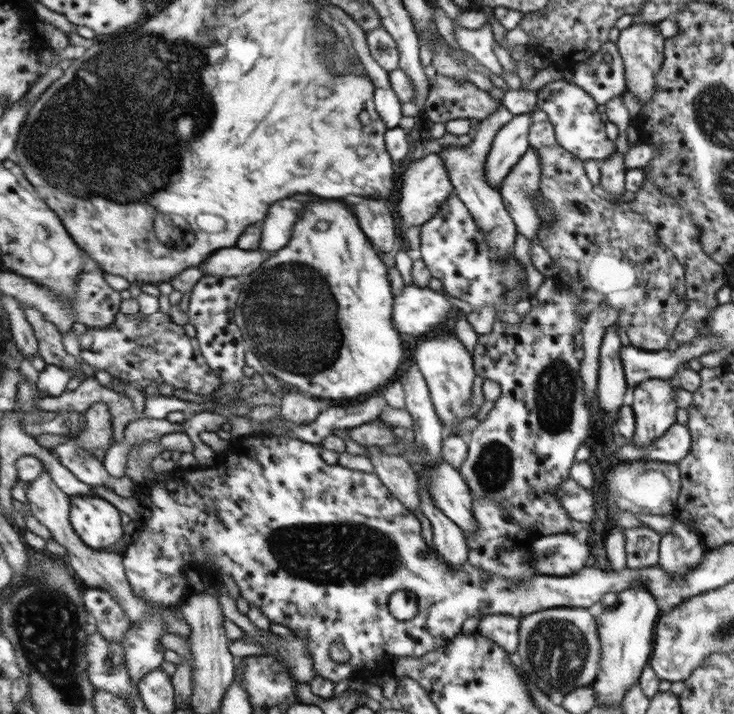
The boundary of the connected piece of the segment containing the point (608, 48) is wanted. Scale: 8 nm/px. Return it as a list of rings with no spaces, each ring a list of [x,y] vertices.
[[[611,41],[572,70],[564,70],[563,79],[588,92],[599,105],[625,92],[624,60]]]

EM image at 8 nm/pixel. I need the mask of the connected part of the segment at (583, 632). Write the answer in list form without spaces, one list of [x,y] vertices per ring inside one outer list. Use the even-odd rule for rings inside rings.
[[[558,607],[532,613],[520,622],[519,648],[512,654],[512,662],[526,671],[529,681],[544,691],[548,696],[559,691],[566,695],[581,686],[590,685],[600,670],[600,637],[598,623],[586,607]]]

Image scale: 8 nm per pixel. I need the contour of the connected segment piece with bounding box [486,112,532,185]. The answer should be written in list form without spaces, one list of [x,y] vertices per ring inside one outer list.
[[[532,112],[513,115],[512,119],[496,133],[486,156],[486,181],[490,185],[499,185],[530,148],[530,122]]]

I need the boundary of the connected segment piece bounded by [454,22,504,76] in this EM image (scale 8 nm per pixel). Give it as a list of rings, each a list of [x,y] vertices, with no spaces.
[[[486,22],[478,30],[470,30],[462,26],[454,28],[454,34],[461,50],[469,52],[477,62],[486,66],[490,72],[498,76],[502,75],[504,70],[494,55],[493,47],[496,41],[489,22]]]

